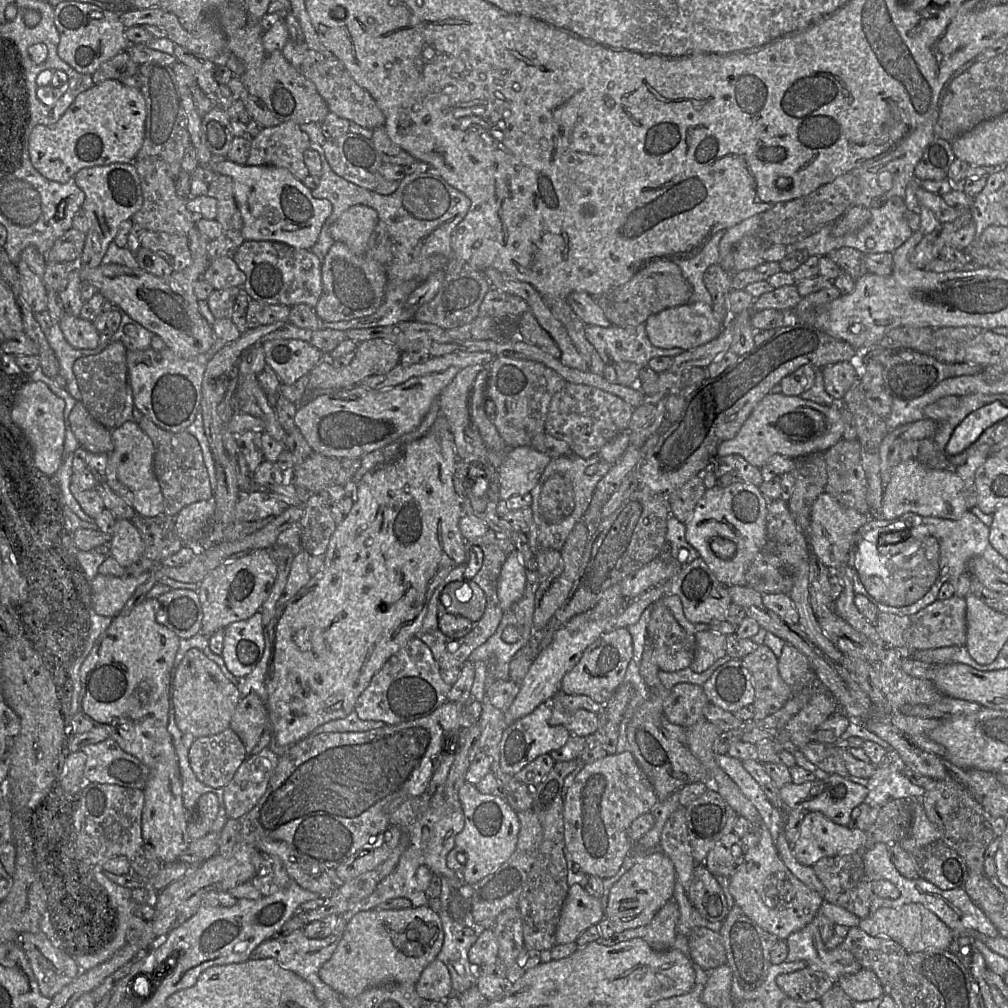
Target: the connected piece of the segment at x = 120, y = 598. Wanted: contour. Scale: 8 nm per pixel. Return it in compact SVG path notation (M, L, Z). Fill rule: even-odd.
M150 572L121 577L97 574L91 585L92 608L101 616L118 616L136 588L150 576Z

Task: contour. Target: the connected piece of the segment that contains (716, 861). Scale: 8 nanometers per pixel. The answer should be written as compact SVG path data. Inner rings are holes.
M735 833L722 837L709 851L704 866L713 875L730 878L743 860L742 842Z

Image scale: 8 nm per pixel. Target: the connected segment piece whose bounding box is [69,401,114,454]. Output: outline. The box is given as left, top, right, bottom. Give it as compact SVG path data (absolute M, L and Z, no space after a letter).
M81 401L73 407L69 421L80 448L93 454L110 454L113 451L111 430L97 422Z

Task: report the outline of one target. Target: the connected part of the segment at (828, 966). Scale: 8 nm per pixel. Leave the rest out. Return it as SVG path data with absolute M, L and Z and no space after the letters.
M815 918L801 930L791 933L785 941L788 945L785 961L804 960L813 969L824 971L834 983L842 975L862 969L849 950L840 946L832 950L826 948Z

